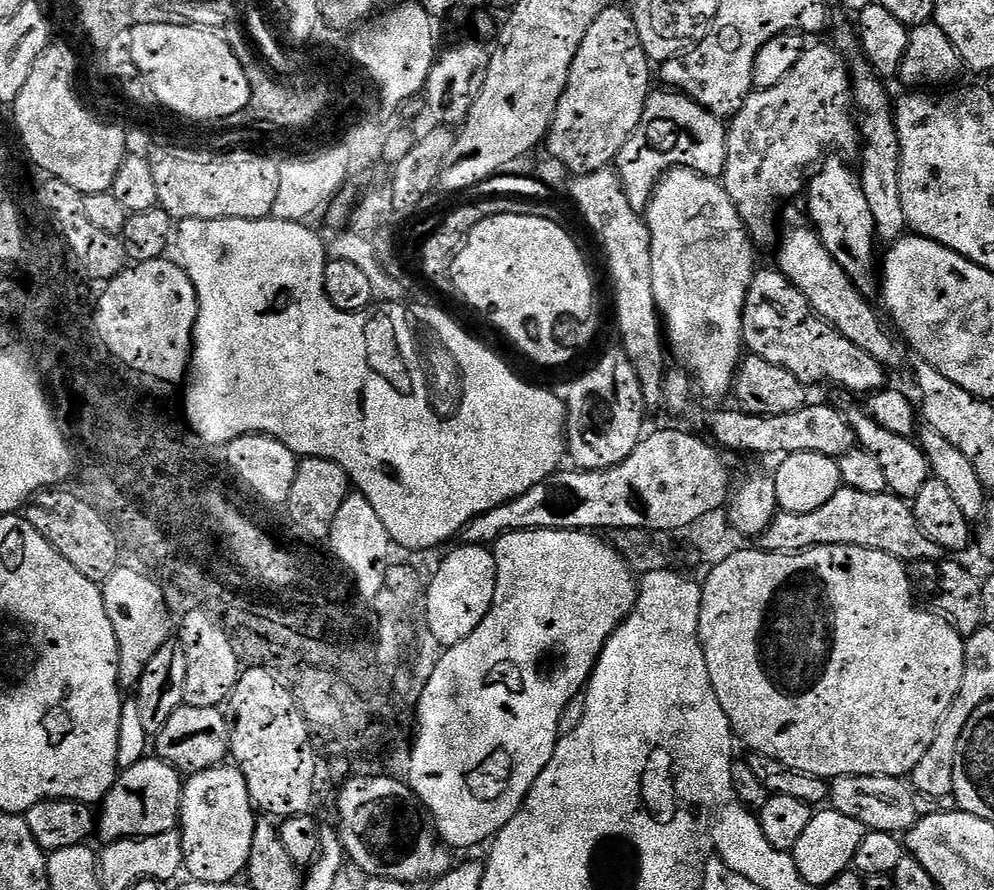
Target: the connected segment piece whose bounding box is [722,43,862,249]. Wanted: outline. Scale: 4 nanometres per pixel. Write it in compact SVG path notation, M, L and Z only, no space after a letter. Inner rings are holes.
M831 43L816 44L805 47L802 58L798 58L798 63L794 65L794 70L790 70L790 74L786 74L786 78L782 78L782 82L778 82L778 86L770 86L770 90L753 90L748 93L744 99L742 110L738 110L738 114L731 117L730 123L727 125L728 141L726 142L726 166L724 167L724 175L722 183L726 194L730 194L730 202L734 202L734 206L738 210L738 214L744 220L744 227L748 229L748 239L752 241L757 249L768 248L777 243L778 228L776 232L776 199L779 196L796 196L805 191L806 175L804 171L808 167L821 163L822 157L828 153L849 154L855 153L861 147L862 141L860 139L860 130L858 127L858 116L854 111L854 101L852 98L852 85L854 83L853 77L850 75L850 64L848 64L843 55Z

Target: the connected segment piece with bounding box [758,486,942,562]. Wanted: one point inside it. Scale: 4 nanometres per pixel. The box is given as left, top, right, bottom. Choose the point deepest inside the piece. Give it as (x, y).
(884, 522)

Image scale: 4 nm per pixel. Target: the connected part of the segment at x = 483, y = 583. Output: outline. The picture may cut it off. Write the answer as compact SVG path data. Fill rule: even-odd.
M460 544L441 562L426 584L428 632L441 649L453 648L462 638L474 634L492 609L496 589L496 557L491 547L482 544Z

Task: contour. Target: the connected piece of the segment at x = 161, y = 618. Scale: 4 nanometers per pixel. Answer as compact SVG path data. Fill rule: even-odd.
M118 567L110 578L106 578L101 587L103 606L114 626L114 634L120 642L123 655L136 649L140 662L146 662L173 635L174 628L168 625L168 604L164 601L164 592L157 581L141 569Z

